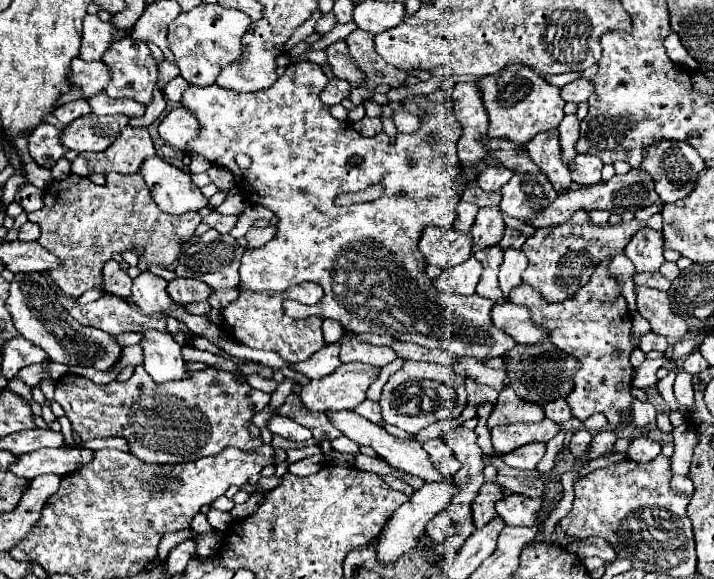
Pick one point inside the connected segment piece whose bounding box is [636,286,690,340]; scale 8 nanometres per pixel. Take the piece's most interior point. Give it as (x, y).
(655, 306)

